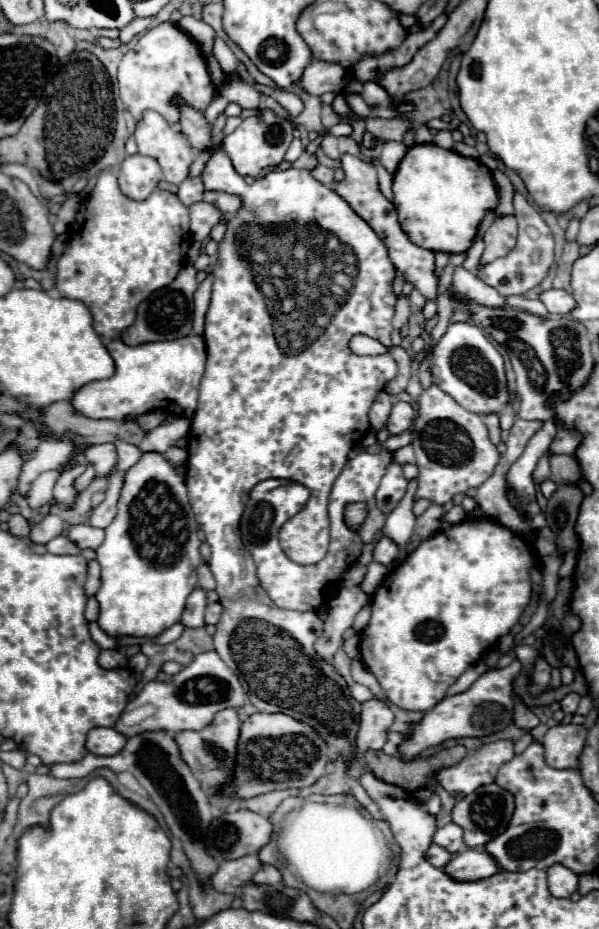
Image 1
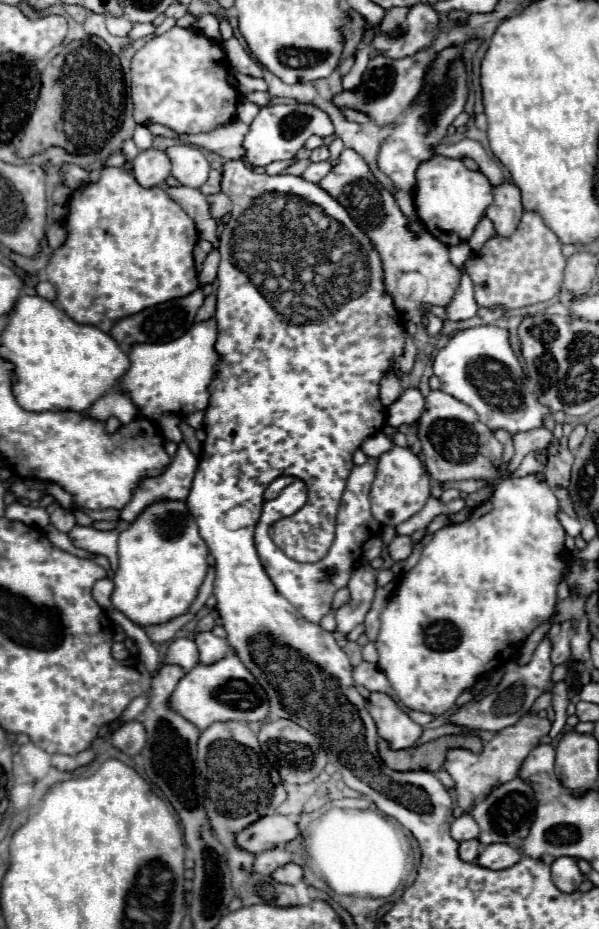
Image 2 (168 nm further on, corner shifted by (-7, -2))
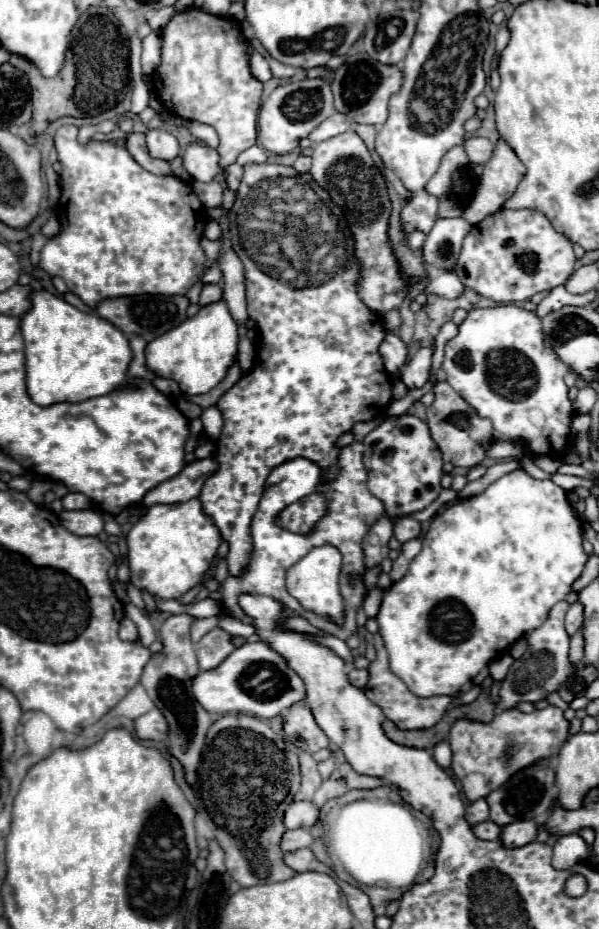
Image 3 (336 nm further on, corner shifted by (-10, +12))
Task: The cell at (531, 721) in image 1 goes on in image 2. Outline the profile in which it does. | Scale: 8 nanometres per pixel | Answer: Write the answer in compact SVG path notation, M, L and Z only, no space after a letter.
M526 712L514 726L504 728L490 742L486 742L480 754L472 754L468 750L450 750L444 762L444 770L454 780L458 806L462 810L470 810L478 796L488 796L488 792L492 792L500 784L506 784L508 780L516 778L522 760L530 754L530 750L538 744L538 740L548 734L548 730L550 730L550 720L540 718L534 712Z

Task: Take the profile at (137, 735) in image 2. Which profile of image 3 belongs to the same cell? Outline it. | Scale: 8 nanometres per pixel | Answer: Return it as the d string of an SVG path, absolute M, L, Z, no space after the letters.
M153 708L151 712L139 716L135 720L135 730L141 740L167 740L167 720L163 718L159 708Z

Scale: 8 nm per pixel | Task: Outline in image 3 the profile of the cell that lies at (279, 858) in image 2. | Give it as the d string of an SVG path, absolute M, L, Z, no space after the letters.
M297 828L297 830L287 830L283 840L281 840L281 850L283 852L293 852L299 848L309 848L313 844L313 836L307 828Z

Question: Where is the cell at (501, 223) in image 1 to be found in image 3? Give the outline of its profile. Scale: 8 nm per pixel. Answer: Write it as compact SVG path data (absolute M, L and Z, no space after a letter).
M499 138L497 144L495 144L495 150L493 150L493 156L485 162L485 168L483 168L479 186L477 186L477 190L475 190L475 194L473 194L473 200L469 200L469 204L465 204L463 218L475 226L475 224L479 224L485 216L497 212L497 210L513 196L513 192L515 192L517 184L521 182L523 174L525 174L523 162L517 158L517 154L511 150L511 146L507 146L507 142L505 142L503 138Z

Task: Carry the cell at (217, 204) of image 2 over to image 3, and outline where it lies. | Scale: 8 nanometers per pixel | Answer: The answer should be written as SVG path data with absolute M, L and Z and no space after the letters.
M217 180L205 184L205 182L193 182L193 190L199 196L199 200L203 202L205 208L217 208L221 206L221 198L223 198L223 188Z

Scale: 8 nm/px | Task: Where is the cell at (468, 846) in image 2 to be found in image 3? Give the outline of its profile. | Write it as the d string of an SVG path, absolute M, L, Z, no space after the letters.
M491 820L475 824L475 826L473 826L473 832L475 832L475 836L481 838L481 840L497 840L497 838L501 836L501 828L499 828L495 822L491 822Z

